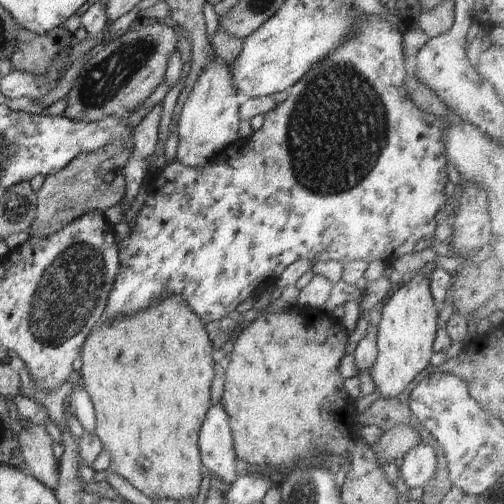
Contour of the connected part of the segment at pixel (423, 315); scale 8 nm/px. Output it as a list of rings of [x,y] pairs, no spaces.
[[[419,272],[406,278],[406,283],[379,306],[382,320],[377,325],[378,356],[370,370],[370,376],[380,397],[398,396],[415,377],[425,374],[425,369],[430,365],[437,332],[439,313],[434,308],[434,302],[429,277]]]

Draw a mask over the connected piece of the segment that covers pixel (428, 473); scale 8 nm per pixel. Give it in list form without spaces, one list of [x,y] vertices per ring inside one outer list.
[[[426,443],[410,448],[403,458],[399,472],[409,489],[424,488],[437,473],[436,452]]]

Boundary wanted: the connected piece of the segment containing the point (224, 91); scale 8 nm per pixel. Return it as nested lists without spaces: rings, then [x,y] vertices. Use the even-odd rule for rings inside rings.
[[[220,57],[210,60],[182,106],[180,122],[177,124],[179,141],[176,161],[188,168],[204,168],[208,160],[214,159],[235,142],[241,122],[240,106],[229,66]]]

